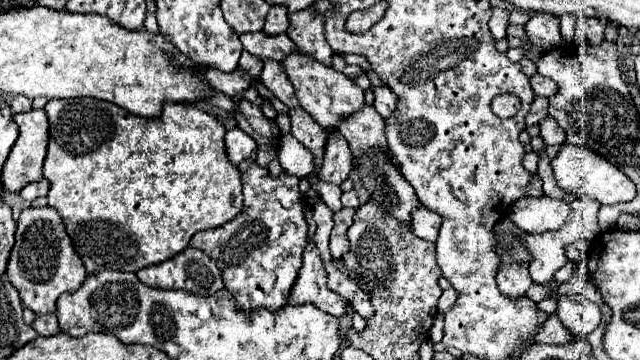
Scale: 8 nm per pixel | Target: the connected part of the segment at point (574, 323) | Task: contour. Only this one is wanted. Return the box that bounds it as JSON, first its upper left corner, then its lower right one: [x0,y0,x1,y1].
[554,296,600,336]

